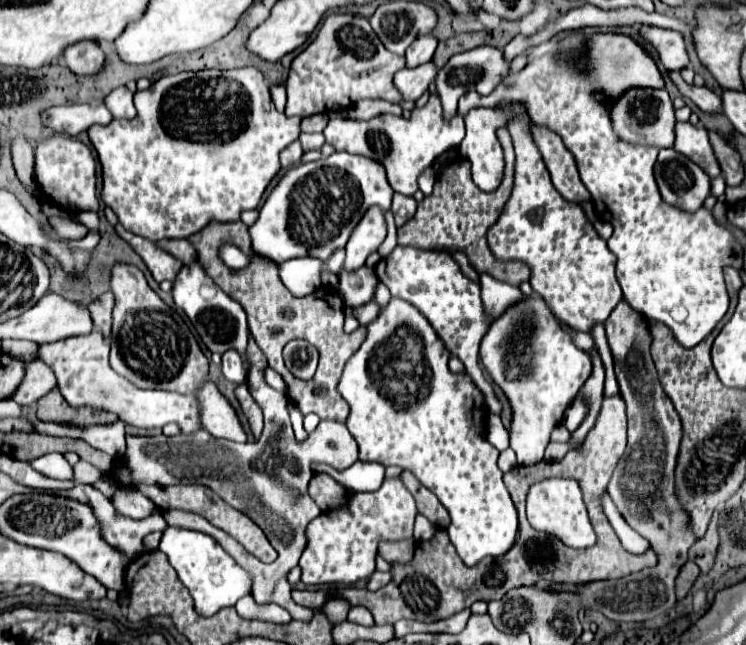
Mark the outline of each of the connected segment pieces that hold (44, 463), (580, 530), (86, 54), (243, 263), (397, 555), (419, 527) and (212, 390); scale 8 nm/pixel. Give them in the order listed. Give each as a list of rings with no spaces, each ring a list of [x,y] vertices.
[[[50,453],[50,455],[42,455],[34,461],[30,461],[30,465],[38,471],[42,471],[46,477],[52,477],[52,479],[70,479],[74,481],[74,473],[72,473],[72,467],[64,461],[62,455],[58,453]]]
[[[548,479],[532,485],[526,499],[526,515],[534,529],[556,535],[568,547],[592,547],[596,543],[596,533],[590,525],[580,485],[574,479]]]
[[[84,41],[82,45],[72,45],[64,53],[64,61],[74,75],[94,77],[104,69],[104,53],[94,41]]]
[[[222,243],[220,249],[218,249],[218,257],[220,257],[220,261],[222,261],[226,267],[230,267],[232,271],[240,271],[240,269],[244,269],[244,267],[248,267],[248,265],[252,263],[250,255],[242,253],[242,251],[240,251],[236,245],[232,245],[232,243]]]
[[[402,541],[402,543],[394,543],[394,545],[390,545],[390,543],[382,543],[380,545],[380,557],[384,559],[384,561],[388,561],[390,565],[392,563],[400,563],[400,565],[404,565],[404,563],[408,563],[410,559],[412,559],[412,553],[414,553],[414,545],[408,541]]]
[[[418,515],[416,525],[414,525],[416,541],[430,541],[434,535],[436,535],[436,527],[424,515]]]
[[[206,381],[198,391],[198,401],[202,403],[202,427],[208,429],[210,435],[236,443],[248,441],[236,411],[212,381]]]

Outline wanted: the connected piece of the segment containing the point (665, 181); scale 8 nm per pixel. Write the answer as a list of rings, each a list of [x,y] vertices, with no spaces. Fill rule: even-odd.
[[[660,149],[654,177],[662,199],[688,213],[698,211],[710,195],[710,177],[674,149]]]

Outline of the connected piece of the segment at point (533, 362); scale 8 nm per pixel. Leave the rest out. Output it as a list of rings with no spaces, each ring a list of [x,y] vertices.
[[[532,293],[494,319],[482,339],[480,359],[492,381],[510,399],[514,411],[510,447],[516,451],[518,465],[542,461],[552,429],[560,425],[570,399],[576,397],[590,377],[590,355],[576,347],[574,339],[562,329],[546,301]]]

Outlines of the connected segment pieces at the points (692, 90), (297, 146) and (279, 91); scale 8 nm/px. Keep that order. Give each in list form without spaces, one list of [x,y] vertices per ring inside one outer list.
[[[670,73],[670,77],[678,85],[680,93],[686,95],[688,99],[692,99],[700,111],[704,111],[708,115],[722,113],[722,99],[720,99],[720,95],[716,95],[708,87],[690,87],[690,85],[686,85],[678,73]]]
[[[299,140],[292,142],[282,153],[280,153],[280,163],[282,163],[282,167],[292,167],[292,165],[296,165],[298,161],[300,161],[300,157],[302,157],[302,145]]]
[[[272,85],[270,93],[272,93],[272,101],[274,101],[276,109],[282,113],[284,105],[286,105],[286,89],[284,89],[284,85]]]

